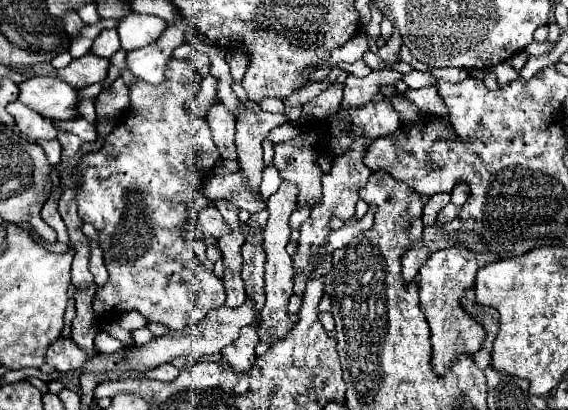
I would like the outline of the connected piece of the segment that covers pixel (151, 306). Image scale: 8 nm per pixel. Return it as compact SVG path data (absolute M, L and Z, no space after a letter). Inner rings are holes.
M170 59L166 69L164 69L164 81L160 85L150 85L142 79L138 79L132 87L130 87L130 115L126 117L126 121L120 121L114 131L110 135L104 137L104 145L100 151L96 153L88 153L86 157L82 157L80 165L78 165L78 217L84 223L92 223L94 229L98 231L98 243L104 251L104 265L108 269L108 281L106 285L98 287L96 297L102 299L106 311L114 311L114 313L126 313L126 311L140 311L142 315L146 315L150 321L156 323L164 323L168 329L182 329L186 327L190 321L202 321L202 317L206 315L208 309L212 309L214 305L224 305L224 287L220 283L220 279L214 275L213 271L199 264L198 258L192 248L186 244L186 233L188 233L188 221L192 221L196 217L196 213L200 213L202 209L208 207L208 201L198 193L198 185L202 185L202 181L206 181L206 177L212 175L212 169L216 165L216 161L220 159L220 153L212 141L212 133L208 129L208 121L194 117L188 111L188 103L192 101L192 97L198 93L202 77L194 73L194 69L190 67L190 63L186 59Z

